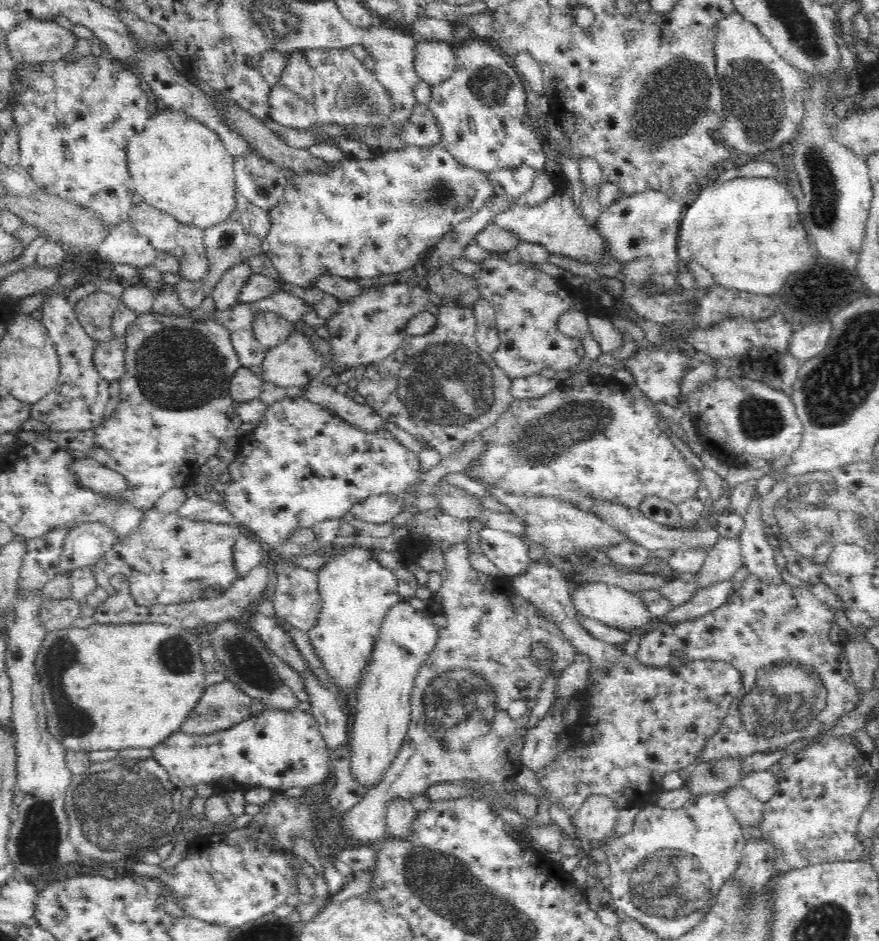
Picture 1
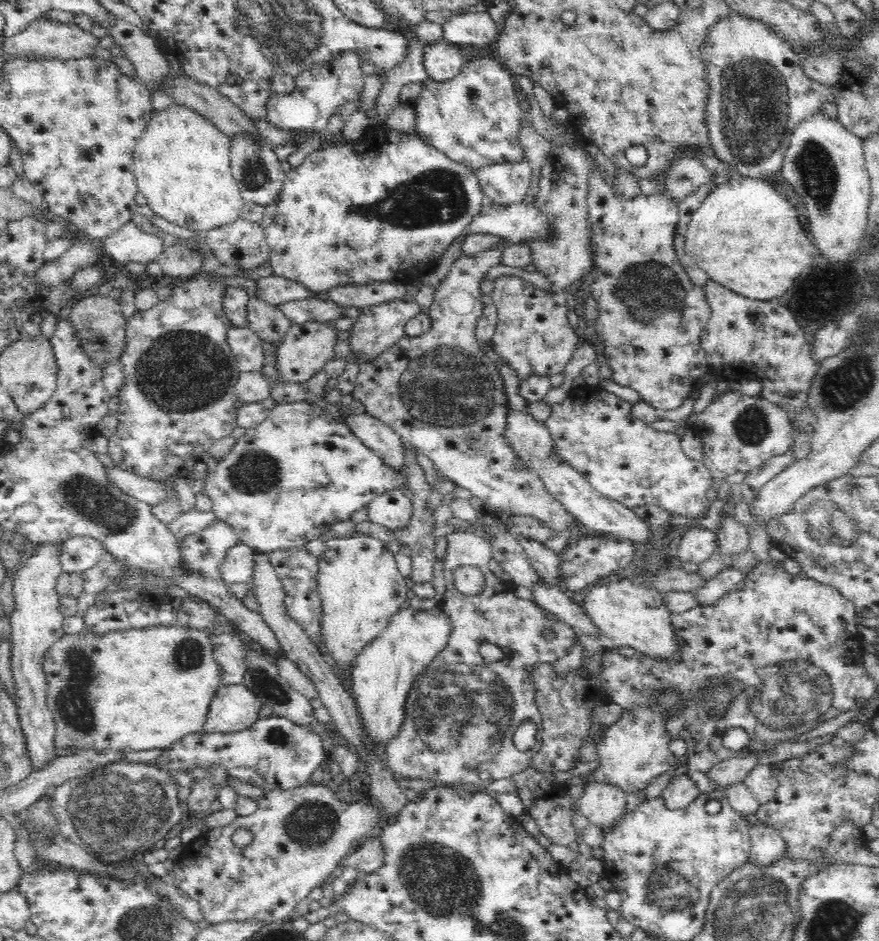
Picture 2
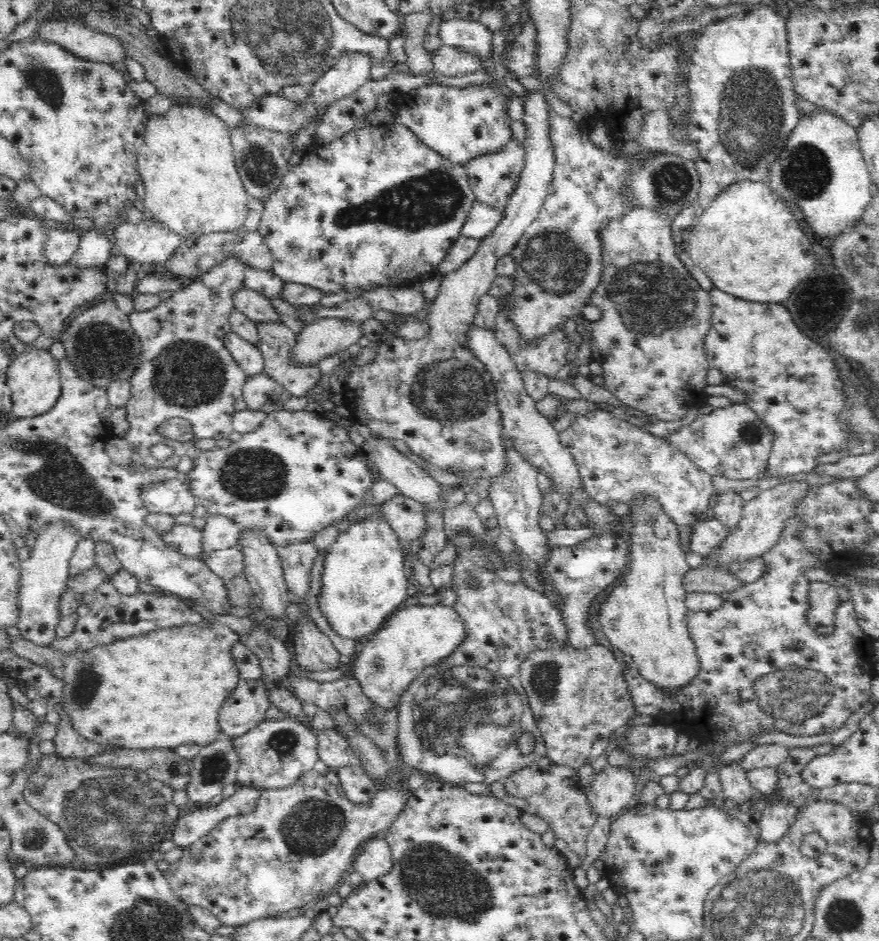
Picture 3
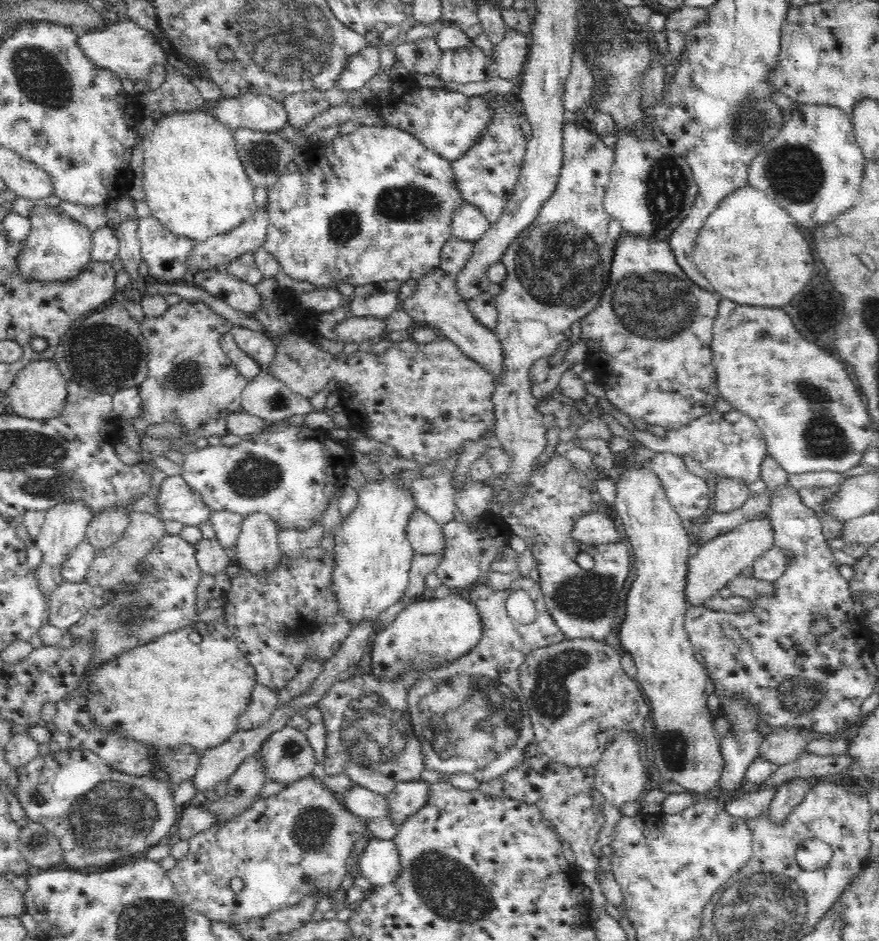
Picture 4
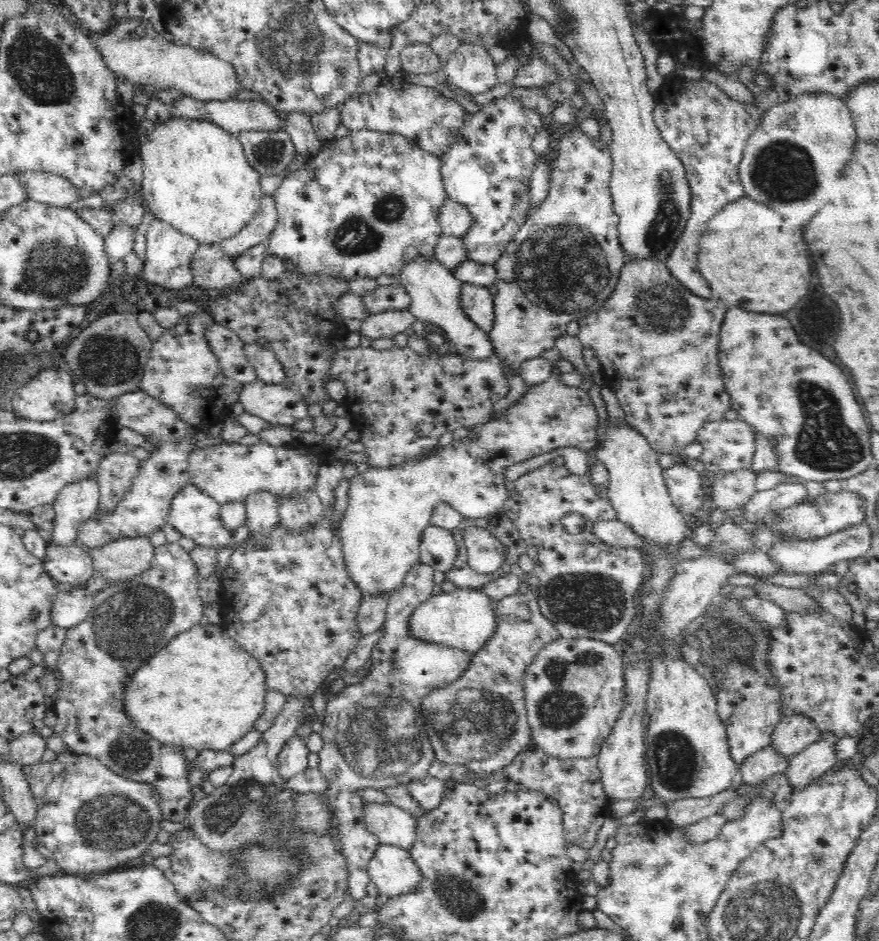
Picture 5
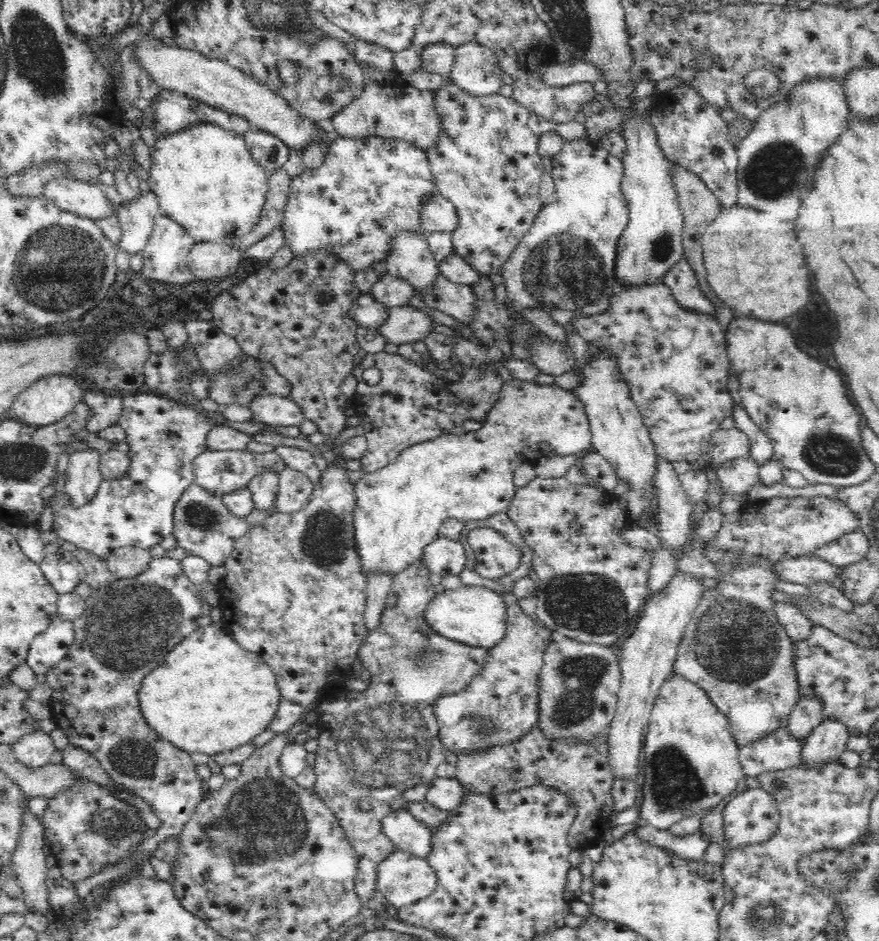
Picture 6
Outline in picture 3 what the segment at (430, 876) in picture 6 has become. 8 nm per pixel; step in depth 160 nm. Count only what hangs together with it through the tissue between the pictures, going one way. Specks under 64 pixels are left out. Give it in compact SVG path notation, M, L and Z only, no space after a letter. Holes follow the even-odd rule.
M381 836L366 841L362 854L356 856L353 862L354 870L362 876L363 882L380 878L392 864L389 844Z

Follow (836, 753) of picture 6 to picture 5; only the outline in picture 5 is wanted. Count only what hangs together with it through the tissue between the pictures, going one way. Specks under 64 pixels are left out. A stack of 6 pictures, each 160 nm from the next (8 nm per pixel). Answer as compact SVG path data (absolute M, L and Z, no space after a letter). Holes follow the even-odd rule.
M822 732L818 742L810 744L806 750L788 760L784 773L793 792L800 792L816 782L839 760L833 749L836 740L838 738L834 734Z

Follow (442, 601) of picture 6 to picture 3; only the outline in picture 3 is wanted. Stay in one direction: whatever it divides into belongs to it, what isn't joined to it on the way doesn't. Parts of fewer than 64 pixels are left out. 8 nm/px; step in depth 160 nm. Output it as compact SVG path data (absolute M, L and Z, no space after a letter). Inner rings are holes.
M409 603L393 613L372 638L364 641L349 675L361 686L374 707L390 711L397 709L402 694L418 673L428 666L438 665L458 648L463 640L463 623L452 607L436 604L422 606Z

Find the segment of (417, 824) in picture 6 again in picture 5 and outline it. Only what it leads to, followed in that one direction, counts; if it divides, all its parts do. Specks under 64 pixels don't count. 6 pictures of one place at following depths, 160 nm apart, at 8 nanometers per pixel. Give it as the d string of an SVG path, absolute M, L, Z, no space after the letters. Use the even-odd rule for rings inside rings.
M363 802L366 828L382 844L409 849L415 837L415 817L388 802Z

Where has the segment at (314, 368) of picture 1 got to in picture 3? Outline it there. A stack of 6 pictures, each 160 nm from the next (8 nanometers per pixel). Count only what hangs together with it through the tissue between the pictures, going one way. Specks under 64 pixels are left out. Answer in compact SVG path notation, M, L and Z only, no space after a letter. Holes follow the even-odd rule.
M320 318L307 324L295 334L295 343L291 348L291 362L294 366L314 366L323 358L346 350L358 343L363 336L358 322L335 318Z

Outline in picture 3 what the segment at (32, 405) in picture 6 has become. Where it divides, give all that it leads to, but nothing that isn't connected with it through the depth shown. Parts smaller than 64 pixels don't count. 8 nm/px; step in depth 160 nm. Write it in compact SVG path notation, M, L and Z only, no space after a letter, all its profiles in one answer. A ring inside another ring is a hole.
M28 347L20 353L14 352L7 368L6 385L10 387L14 414L18 418L39 415L50 410L61 393L58 361L50 350Z

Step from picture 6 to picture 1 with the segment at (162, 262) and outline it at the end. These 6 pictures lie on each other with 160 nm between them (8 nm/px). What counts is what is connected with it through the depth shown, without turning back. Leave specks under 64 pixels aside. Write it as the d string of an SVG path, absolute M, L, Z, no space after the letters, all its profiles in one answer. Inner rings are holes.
M129 220L115 225L111 226L110 234L95 255L110 263L131 264L140 268L152 265L157 253L148 239L137 235Z

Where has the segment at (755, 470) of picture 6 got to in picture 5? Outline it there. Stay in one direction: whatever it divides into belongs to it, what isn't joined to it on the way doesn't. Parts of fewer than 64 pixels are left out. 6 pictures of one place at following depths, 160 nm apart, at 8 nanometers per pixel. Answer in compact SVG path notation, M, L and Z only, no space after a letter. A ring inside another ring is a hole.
M752 469L718 472L714 476L709 505L720 511L736 510L744 506L757 490L757 474Z

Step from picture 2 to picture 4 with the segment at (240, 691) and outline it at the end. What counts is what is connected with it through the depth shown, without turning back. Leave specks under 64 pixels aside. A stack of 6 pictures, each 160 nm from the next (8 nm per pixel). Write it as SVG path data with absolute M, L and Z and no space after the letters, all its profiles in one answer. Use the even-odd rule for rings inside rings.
M256 681L250 691L250 700L247 702L246 710L239 714L236 720L237 730L252 730L266 725L274 710L279 706L278 696L277 691Z

